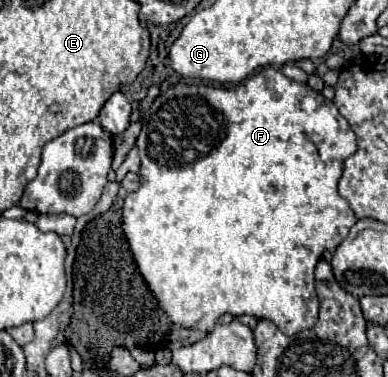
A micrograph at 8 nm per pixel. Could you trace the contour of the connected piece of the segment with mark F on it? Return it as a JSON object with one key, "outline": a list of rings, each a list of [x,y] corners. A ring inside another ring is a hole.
{"outline":[[[267,66],[229,90],[207,84],[177,84],[155,98],[151,108],[143,114],[141,124],[143,128],[137,138],[141,158],[139,190],[125,196],[121,226],[141,276],[145,278],[149,290],[159,302],[159,308],[169,316],[169,320],[183,328],[211,332],[217,320],[229,312],[233,316],[249,314],[255,318],[271,320],[287,336],[295,336],[305,328],[313,328],[319,312],[313,276],[315,264],[325,250],[335,252],[339,242],[343,242],[343,238],[349,234],[349,228],[357,222],[353,210],[349,208],[349,202],[337,192],[337,184],[343,172],[343,160],[355,152],[357,138],[349,122],[335,108],[335,104],[331,100],[325,100],[323,94],[313,92],[307,84],[299,84],[287,78],[281,70]]]}

